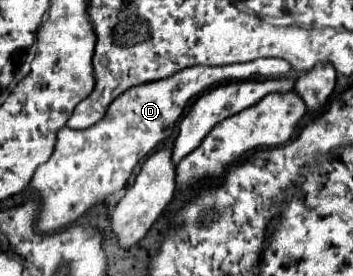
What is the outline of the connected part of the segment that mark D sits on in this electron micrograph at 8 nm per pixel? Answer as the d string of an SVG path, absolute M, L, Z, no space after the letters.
M259 58L255 62L231 66L189 66L187 70L179 70L179 74L173 74L171 78L163 78L159 82L145 82L123 92L109 106L105 118L89 130L61 128L57 134L57 146L53 156L37 168L31 180L31 188L35 188L43 200L43 208L39 214L39 230L59 230L75 222L83 212L105 200L109 194L121 190L127 184L137 162L171 134L165 130L175 126L177 118L183 114L191 98L199 96L201 92L219 82L249 80L251 76L281 78L289 70L291 66L287 66L287 62L279 58Z

